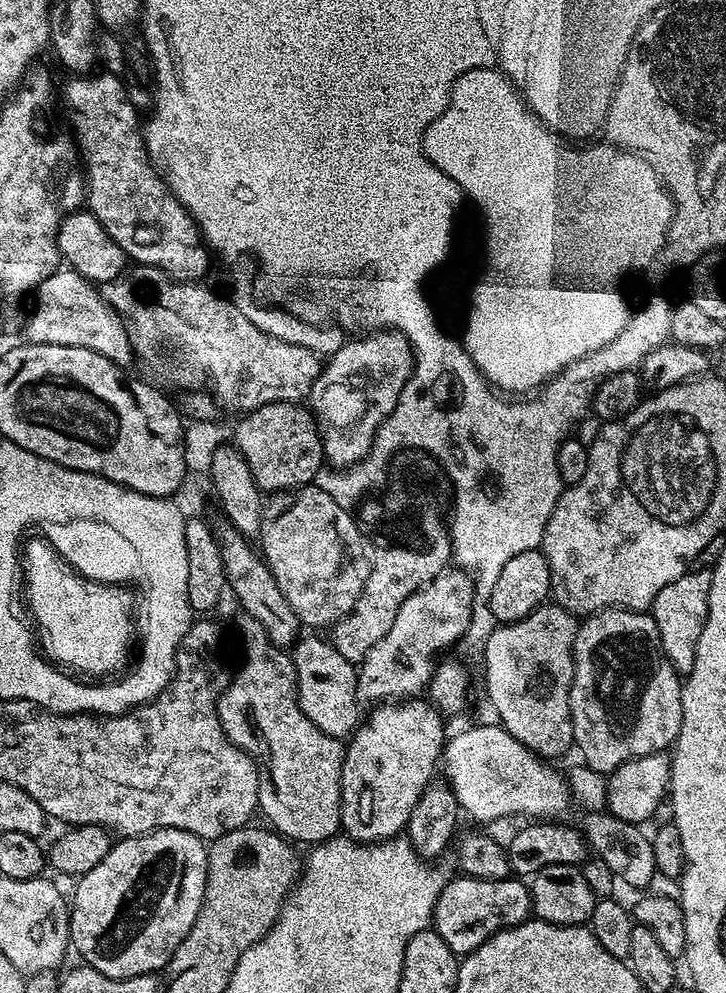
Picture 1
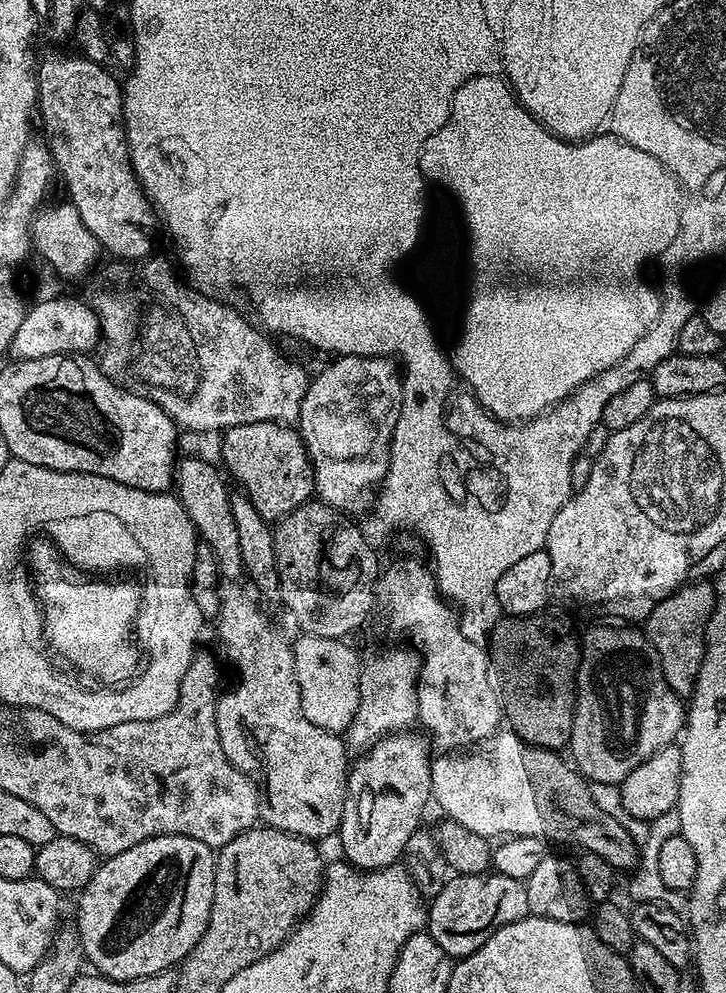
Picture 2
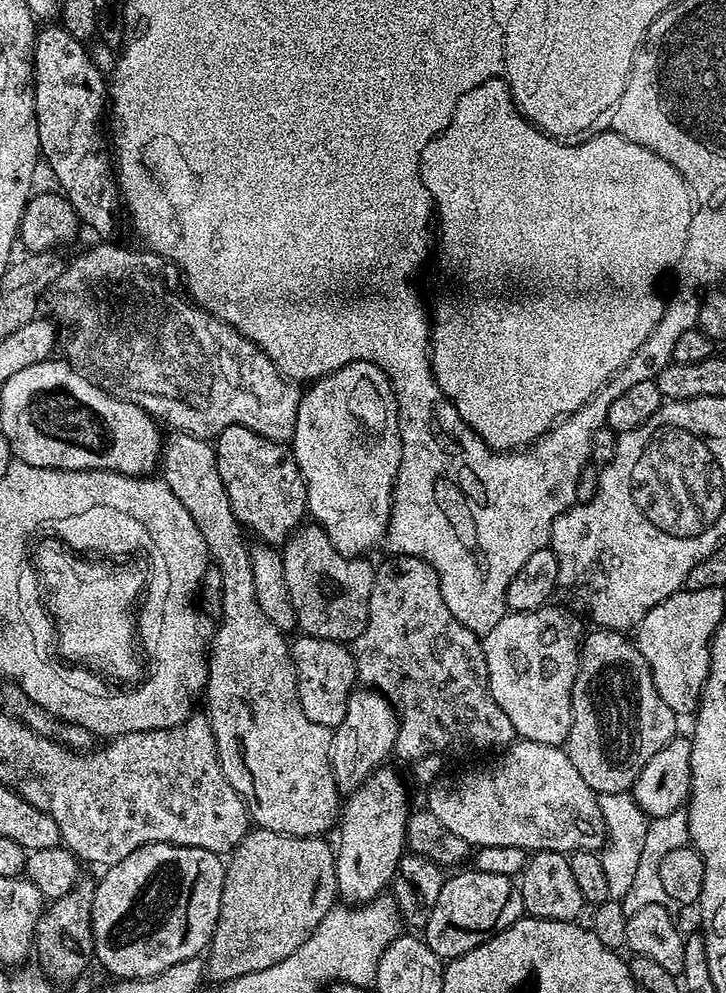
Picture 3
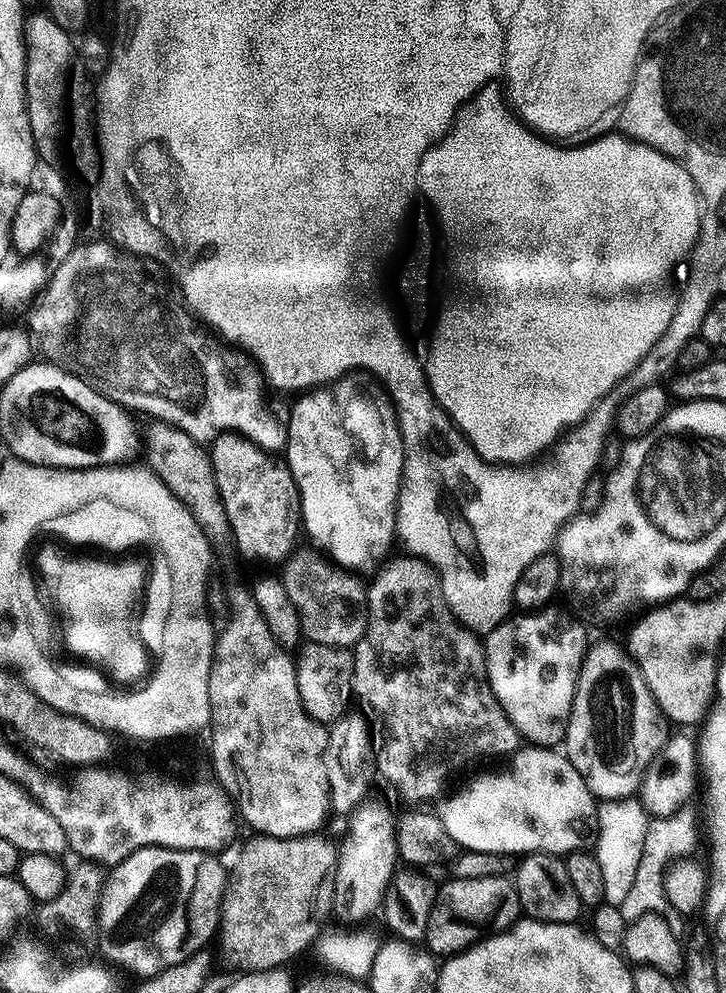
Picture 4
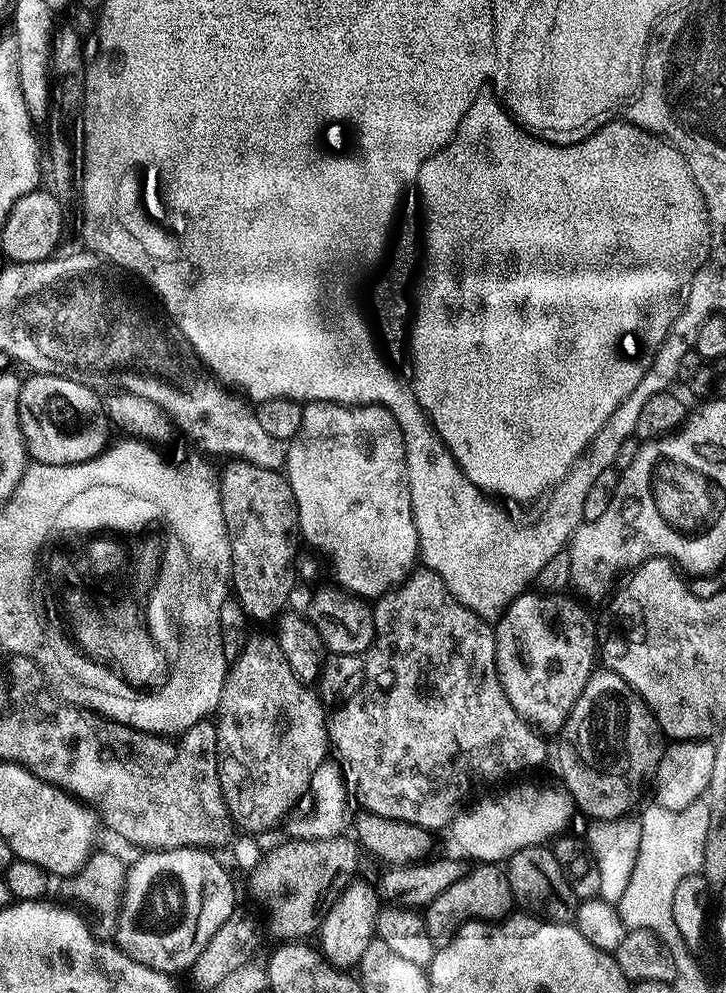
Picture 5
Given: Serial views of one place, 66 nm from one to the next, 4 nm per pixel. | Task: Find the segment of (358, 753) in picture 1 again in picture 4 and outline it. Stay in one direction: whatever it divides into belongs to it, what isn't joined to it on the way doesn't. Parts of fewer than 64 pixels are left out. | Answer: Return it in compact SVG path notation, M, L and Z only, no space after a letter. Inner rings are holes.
M364 802L352 812L348 821L348 837L344 848L339 849L336 860L336 877L332 910L335 919L340 919L348 926L360 926L367 916L381 911L384 897L389 895L388 883L396 872L398 857L396 850L396 820L394 813L384 804Z

